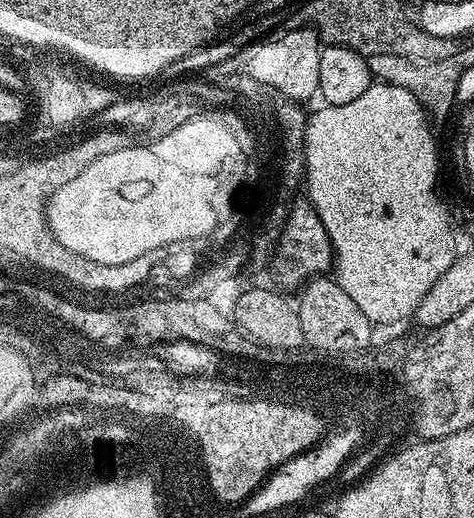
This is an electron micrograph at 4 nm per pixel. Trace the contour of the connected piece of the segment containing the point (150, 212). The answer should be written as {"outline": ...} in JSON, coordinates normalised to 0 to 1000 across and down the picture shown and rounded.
{"outline":[[[259,288],[238,297],[224,297],[192,313],[192,320],[167,344],[156,344],[141,359],[133,359],[122,373],[103,386],[95,403],[95,421],[101,425],[108,452],[131,469],[141,483],[154,483],[162,490],[175,490],[175,498],[192,498],[192,506],[217,506],[219,510],[257,510],[276,506],[276,498],[293,498],[293,490],[310,490],[329,479],[350,479],[357,469],[373,467],[373,456],[416,456],[422,448],[441,448],[449,440],[454,405],[441,396],[430,361],[405,355],[386,346],[386,336],[357,332],[335,315],[335,305],[314,301],[314,293],[264,293]]]}

